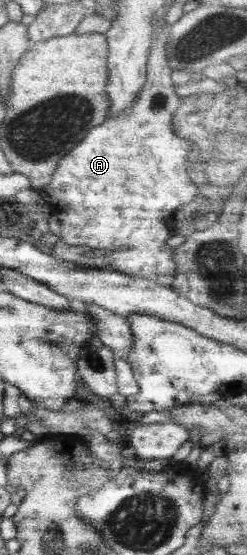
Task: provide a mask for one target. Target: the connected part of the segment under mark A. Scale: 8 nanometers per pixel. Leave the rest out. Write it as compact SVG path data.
M163 19L155 22L155 32L150 43L148 57L145 65L145 84L143 88L140 88L138 96L134 98L134 104L128 107L128 110L122 111L122 116L116 116L112 120L104 120L102 124L90 128L88 134L80 140L78 144L70 149L58 162L55 164L53 173L51 174L50 180L38 191L40 197L44 200L44 203L48 205L50 214L54 215L54 218L58 220L60 228L60 240L66 244L66 246L79 246L91 248L92 250L98 250L105 254L105 265L104 268L112 270L114 272L120 272L120 274L127 274L134 278L142 278L161 284L162 286L168 287L169 284L177 279L175 272L175 262L173 259L174 251L166 245L166 239L170 238L173 234L174 220L173 215L175 211L182 208L183 205L191 203L192 199L196 195L200 195L201 189L199 189L186 174L187 167L187 154L191 150L190 142L186 139L179 138L176 134L172 133L171 118L173 111L178 108L180 98L174 93L172 80L170 79L170 66L166 63L166 50L165 42L167 41L168 25L164 23Z

